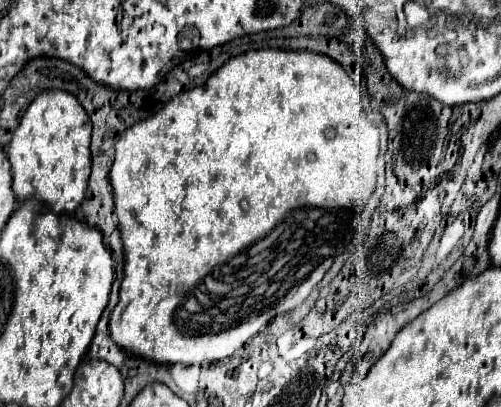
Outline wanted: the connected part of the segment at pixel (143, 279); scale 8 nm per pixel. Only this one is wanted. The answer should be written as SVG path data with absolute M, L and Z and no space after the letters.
M260 49L232 57L212 73L204 85L182 91L152 117L128 127L116 143L116 159L110 171L116 205L114 211L126 257L120 301L110 313L108 323L112 341L124 351L168 365L200 365L232 357L250 337L268 325L270 319L298 307L322 281L326 271L332 267L334 257L352 241L360 227L360 213L376 185L378 141L378 129L372 129L362 109L360 89L336 61L310 51L280 49Z

